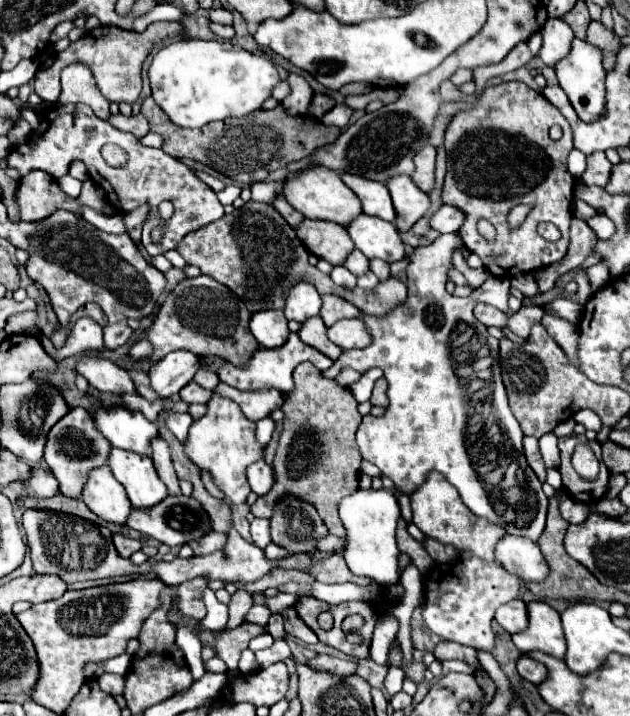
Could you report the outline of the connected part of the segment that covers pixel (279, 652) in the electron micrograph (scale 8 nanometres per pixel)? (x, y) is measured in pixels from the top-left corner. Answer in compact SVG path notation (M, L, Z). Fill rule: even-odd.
M278 640L278 642L274 642L270 648L256 652L256 660L262 664L262 668L266 668L266 666L270 666L270 664L274 664L274 662L286 660L288 656L290 656L290 648L288 648L286 640Z

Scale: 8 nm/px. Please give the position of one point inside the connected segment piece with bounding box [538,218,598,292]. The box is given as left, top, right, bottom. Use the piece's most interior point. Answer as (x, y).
(582, 237)

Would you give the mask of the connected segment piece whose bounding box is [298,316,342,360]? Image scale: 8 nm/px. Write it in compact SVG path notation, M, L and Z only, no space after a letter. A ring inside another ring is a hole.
M314 316L310 320L306 320L298 332L300 340L306 342L308 346L314 346L316 350L320 350L322 354L326 354L330 360L338 360L338 356L342 354L342 350L328 340L326 336L326 324L322 322L320 316Z

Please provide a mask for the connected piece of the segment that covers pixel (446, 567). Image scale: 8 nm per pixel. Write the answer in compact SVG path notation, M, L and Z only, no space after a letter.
M456 554L454 560L446 564L436 564L424 578L424 586L424 622L434 634L450 642L470 646L474 650L492 652L494 632L490 624L494 612L500 604L506 604L516 598L520 580L518 576L508 574L500 564L488 564L470 554Z

